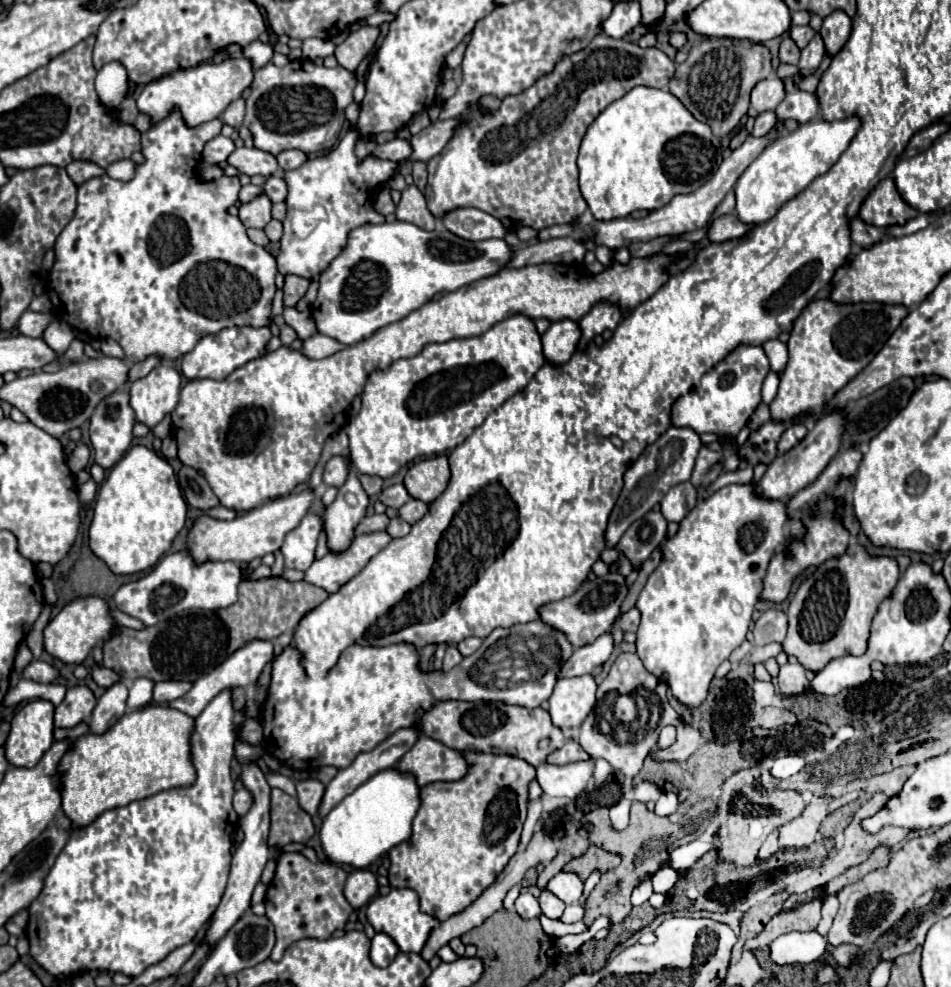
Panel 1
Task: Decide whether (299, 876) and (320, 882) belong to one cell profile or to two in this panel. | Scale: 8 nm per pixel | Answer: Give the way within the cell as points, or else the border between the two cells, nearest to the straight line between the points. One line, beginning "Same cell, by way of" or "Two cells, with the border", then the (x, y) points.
Same cell, by way of (309, 876)

